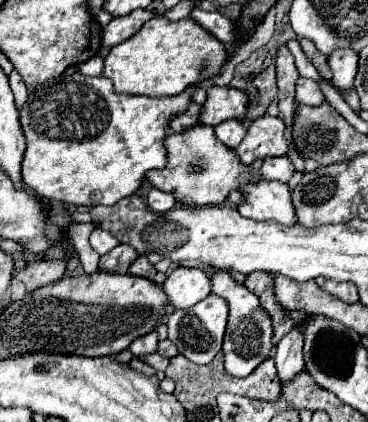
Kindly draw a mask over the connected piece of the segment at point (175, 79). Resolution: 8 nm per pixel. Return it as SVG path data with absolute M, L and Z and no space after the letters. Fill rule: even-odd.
M154 16L140 32L126 42L114 46L104 58L102 76L112 80L116 94L130 96L176 96L192 84L200 84L204 78L212 78L226 62L226 48L210 32L200 28L192 18L178 22L166 16ZM208 62L208 72L200 72Z

